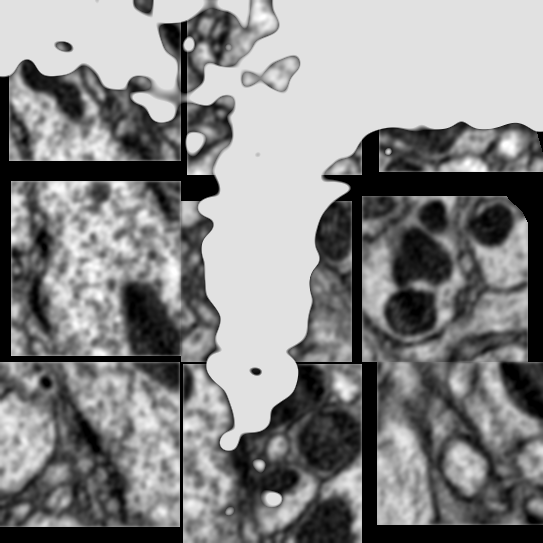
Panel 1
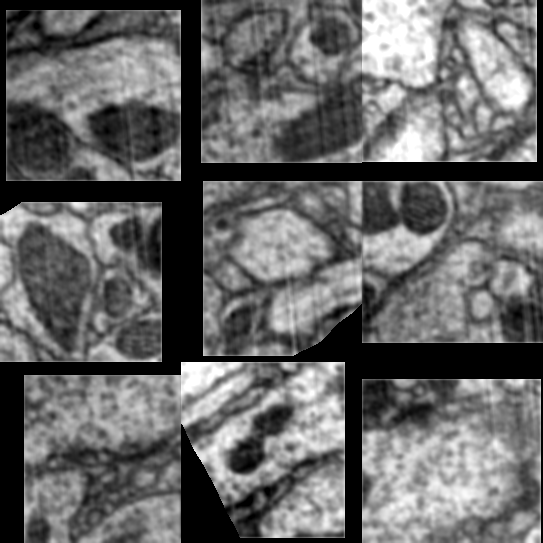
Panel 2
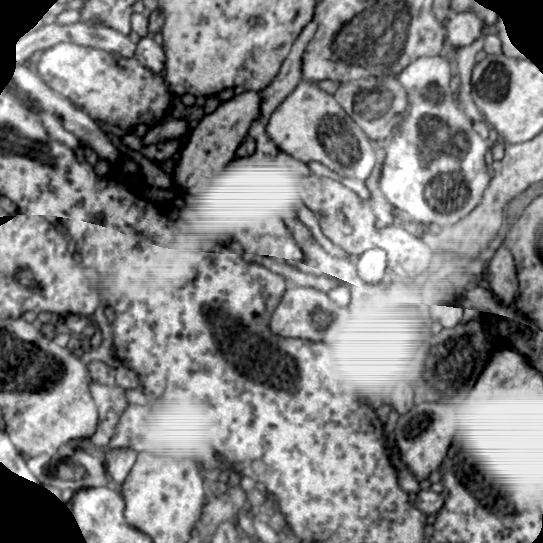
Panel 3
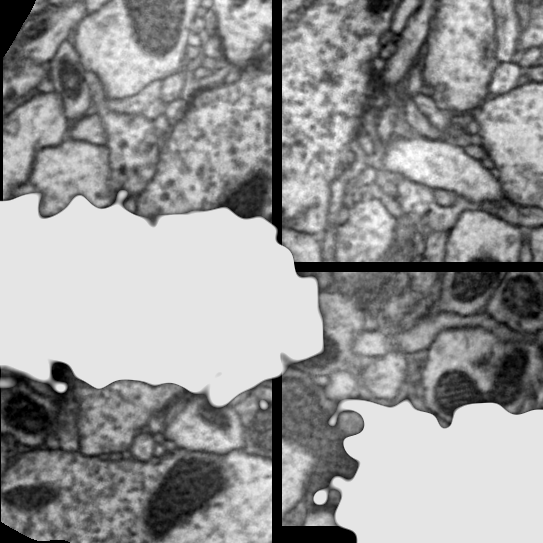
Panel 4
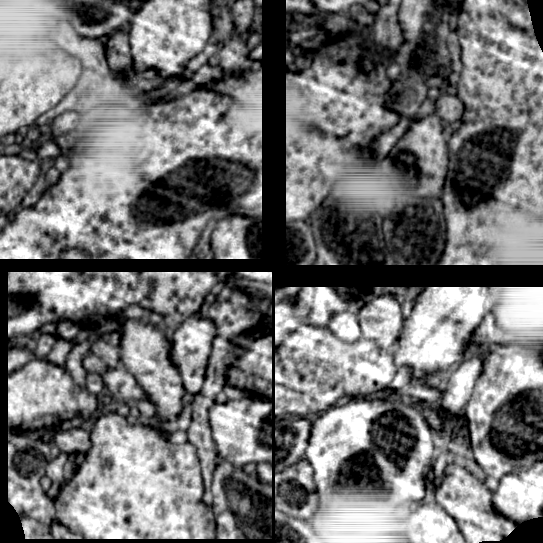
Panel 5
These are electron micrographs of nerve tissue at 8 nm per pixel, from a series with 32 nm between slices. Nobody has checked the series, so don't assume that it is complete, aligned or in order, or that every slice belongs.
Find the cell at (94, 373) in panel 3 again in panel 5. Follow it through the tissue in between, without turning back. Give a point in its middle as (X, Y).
(64, 122)

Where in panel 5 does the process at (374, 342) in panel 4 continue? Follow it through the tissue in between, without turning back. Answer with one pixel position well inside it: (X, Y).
(345, 324)

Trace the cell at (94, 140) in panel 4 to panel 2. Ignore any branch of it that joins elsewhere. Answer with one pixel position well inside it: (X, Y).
(229, 276)

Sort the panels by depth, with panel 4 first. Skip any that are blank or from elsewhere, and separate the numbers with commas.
4, 3, 1, 2, 5

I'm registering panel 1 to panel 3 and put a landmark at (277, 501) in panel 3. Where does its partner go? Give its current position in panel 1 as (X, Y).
(119, 486)

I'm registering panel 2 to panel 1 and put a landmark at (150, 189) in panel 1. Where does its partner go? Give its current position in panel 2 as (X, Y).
(527, 141)

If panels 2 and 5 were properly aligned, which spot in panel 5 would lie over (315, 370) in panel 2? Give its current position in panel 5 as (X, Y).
(75, 302)

